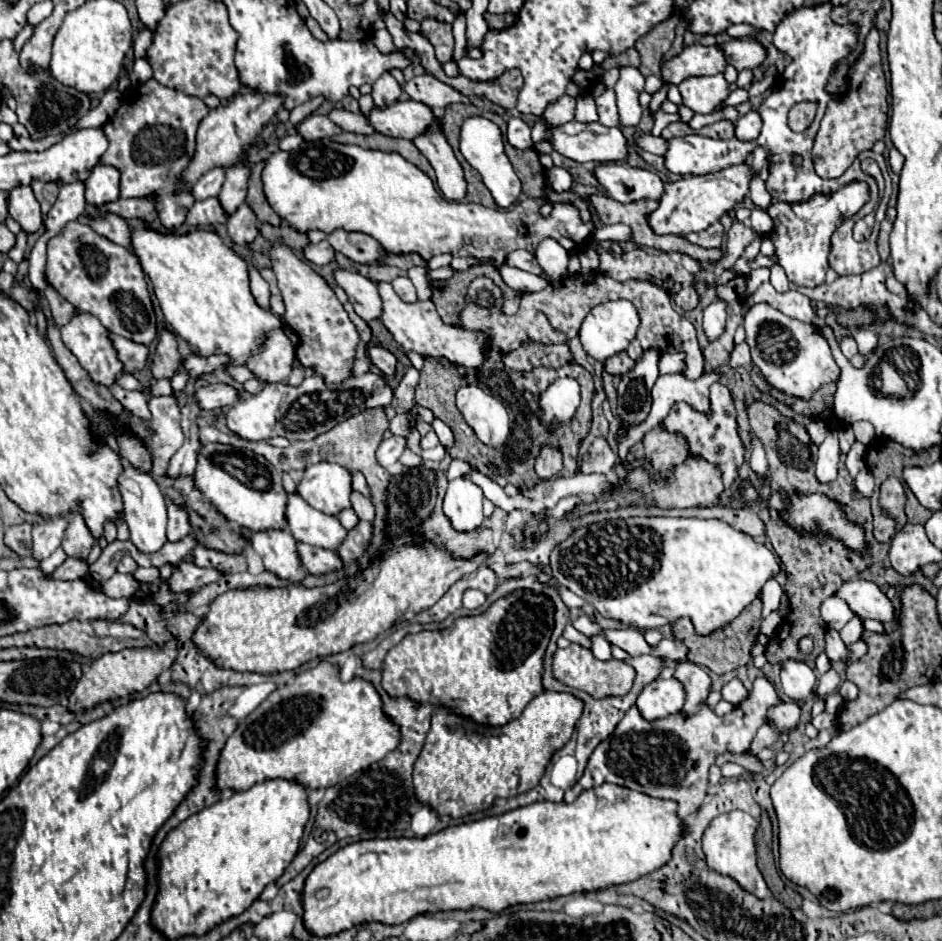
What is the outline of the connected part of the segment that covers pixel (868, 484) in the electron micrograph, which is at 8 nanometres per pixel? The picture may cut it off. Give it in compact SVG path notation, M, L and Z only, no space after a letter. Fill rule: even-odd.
M861 469L859 475L857 475L857 481L855 481L855 487L857 487L857 491L859 491L863 497L871 497L871 495L873 495L873 489L875 489L873 475L871 475L867 469Z

